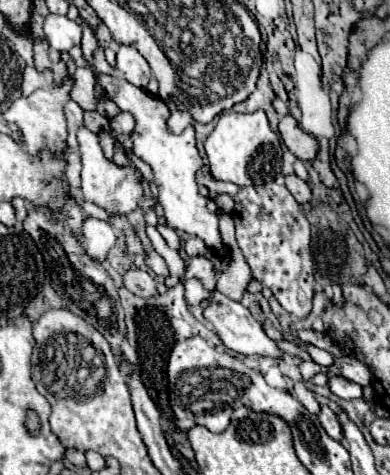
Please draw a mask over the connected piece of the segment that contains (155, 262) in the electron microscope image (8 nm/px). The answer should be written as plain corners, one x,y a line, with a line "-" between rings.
156,251
146,255
146,263
148,263
148,267
150,267
156,275
160,275
160,277
168,277
168,265
166,265
166,261
164,261

